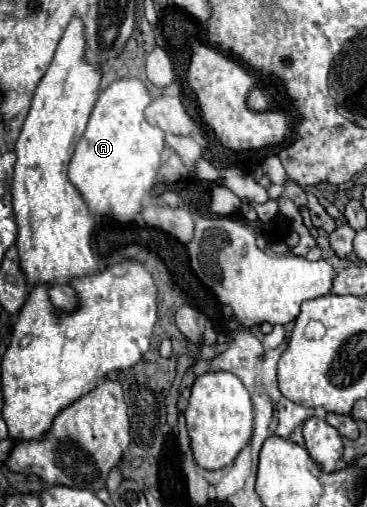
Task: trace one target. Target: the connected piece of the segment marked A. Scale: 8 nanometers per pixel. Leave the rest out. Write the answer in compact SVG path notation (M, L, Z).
M123 52L115 58L112 62L110 70L106 70L101 79L101 89L105 89L101 95L99 95L99 99L97 99L97 103L95 103L95 107L93 107L93 113L91 113L91 117L89 117L89 123L87 123L87 129L85 129L85 133L83 133L83 137L81 137L81 141L77 143L77 147L75 147L75 153L73 153L73 157L71 157L71 163L69 163L69 179L71 179L71 183L79 189L79 193L83 195L83 199L85 199L85 203L89 205L89 209L91 209L91 213L93 215L99 215L99 217L113 217L115 221L119 221L119 223L129 223L129 221L133 221L137 215L139 215L139 211L141 211L141 207L143 207L143 199L151 193L151 189L153 189L153 183L155 183L155 177L157 177L157 171L159 171L159 165L161 165L161 153L163 153L163 147L165 147L165 138L168 141L168 145L174 145L174 148L177 148L177 153L182 159L184 165L187 169L187 175L190 176L190 173L193 172L195 168L195 163L198 159L202 157L202 150L204 146L204 142L195 142L193 139L188 137L176 136L173 134L165 134L159 127L153 127L153 125L149 125L147 121L145 121L145 107L151 103L151 95L149 95L149 91L147 91L147 87L145 87L145 83L143 81L139 81L139 79L117 79L117 75L115 75L115 65L117 65L117 59L123 55Z

